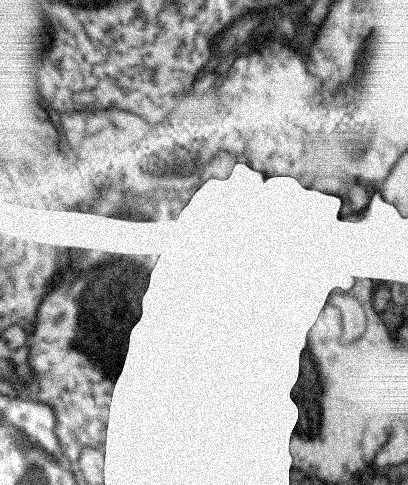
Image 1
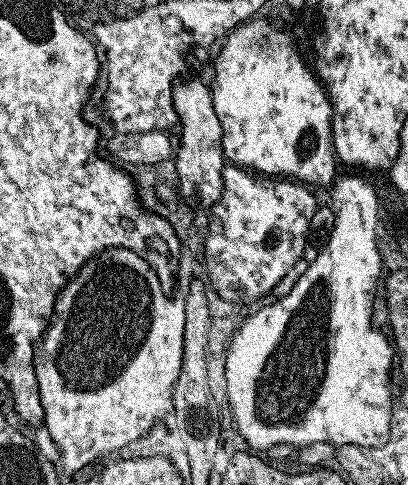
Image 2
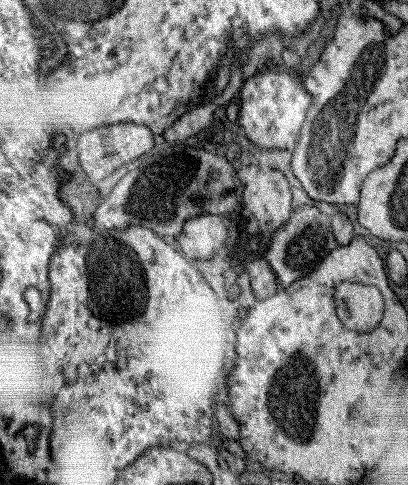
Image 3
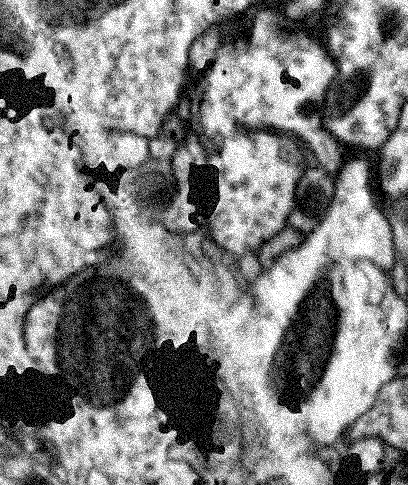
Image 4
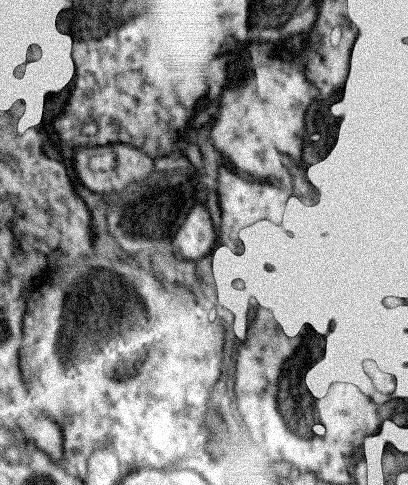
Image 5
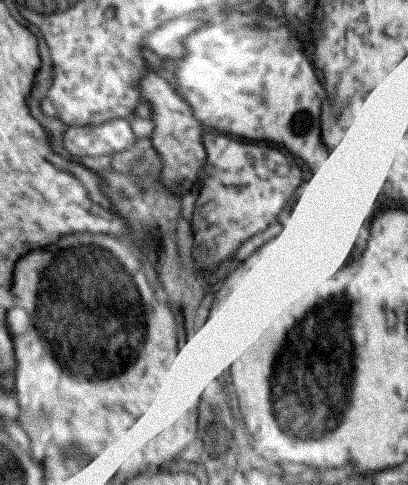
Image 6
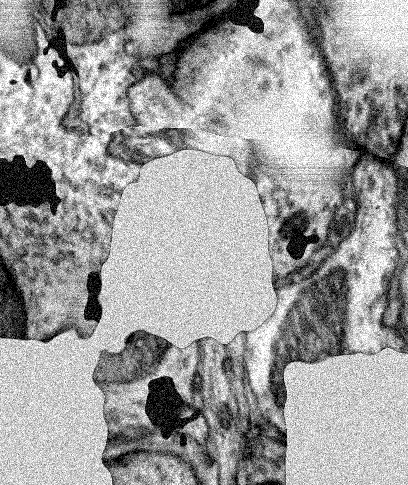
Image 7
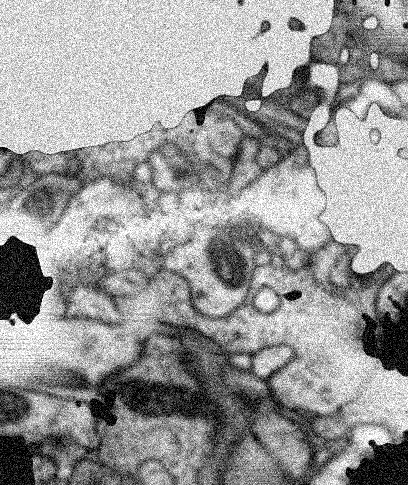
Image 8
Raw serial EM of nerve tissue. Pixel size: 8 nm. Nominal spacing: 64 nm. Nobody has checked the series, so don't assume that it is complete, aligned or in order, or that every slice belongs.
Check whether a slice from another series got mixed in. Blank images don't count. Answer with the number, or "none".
8

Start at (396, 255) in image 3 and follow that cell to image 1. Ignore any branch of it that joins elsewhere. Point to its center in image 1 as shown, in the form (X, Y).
(382, 296)

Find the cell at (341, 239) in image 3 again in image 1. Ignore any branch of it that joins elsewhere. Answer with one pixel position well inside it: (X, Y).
(359, 201)

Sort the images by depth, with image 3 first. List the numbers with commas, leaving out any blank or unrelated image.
3, 1, 5, 4, 6, 2, 7

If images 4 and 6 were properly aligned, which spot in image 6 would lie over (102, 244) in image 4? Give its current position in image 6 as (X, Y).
(85, 210)

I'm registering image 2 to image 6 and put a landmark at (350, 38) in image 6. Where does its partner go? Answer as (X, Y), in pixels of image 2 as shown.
(356, 40)

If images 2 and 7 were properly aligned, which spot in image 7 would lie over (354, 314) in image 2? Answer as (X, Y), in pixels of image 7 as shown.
(374, 303)

